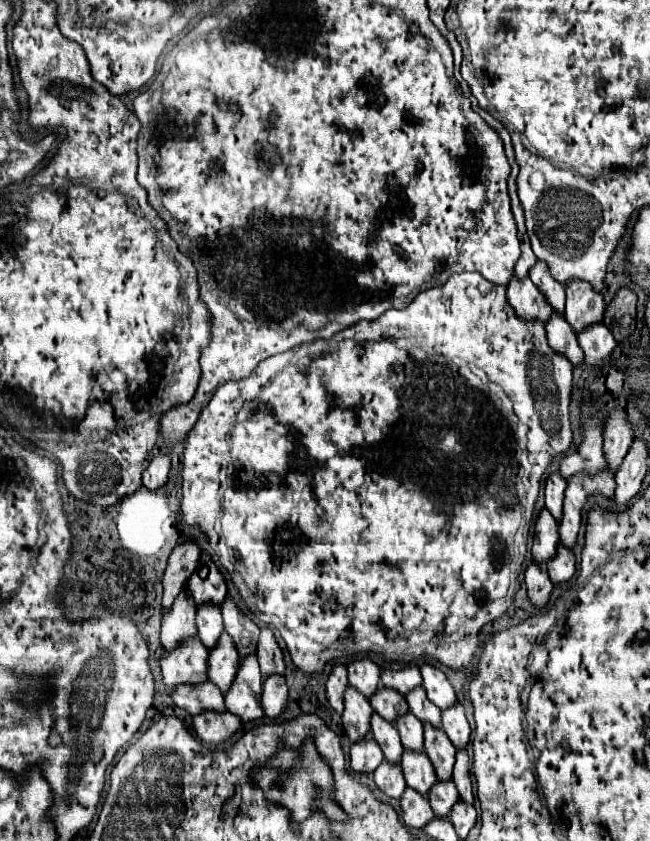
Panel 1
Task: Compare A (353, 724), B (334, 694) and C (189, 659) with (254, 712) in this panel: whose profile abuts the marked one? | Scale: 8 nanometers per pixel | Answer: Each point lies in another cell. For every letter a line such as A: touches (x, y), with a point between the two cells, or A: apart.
A: apart
B: apart
C: apart

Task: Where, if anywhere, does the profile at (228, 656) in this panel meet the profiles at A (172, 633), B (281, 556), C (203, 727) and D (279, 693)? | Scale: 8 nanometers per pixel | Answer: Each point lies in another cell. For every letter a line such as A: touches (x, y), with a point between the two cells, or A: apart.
A: apart
B: apart
C: apart
D: apart

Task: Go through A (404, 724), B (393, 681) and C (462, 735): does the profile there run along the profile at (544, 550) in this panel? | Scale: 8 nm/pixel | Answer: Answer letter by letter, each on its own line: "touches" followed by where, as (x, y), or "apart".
A: apart
B: apart
C: apart

